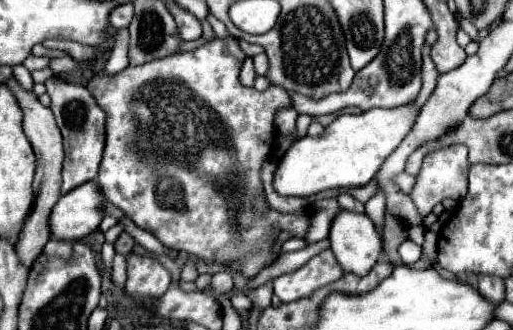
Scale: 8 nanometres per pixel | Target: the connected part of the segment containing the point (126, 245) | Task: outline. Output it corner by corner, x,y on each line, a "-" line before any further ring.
122,233
120,237
118,237
118,241
114,243
114,249
118,251
118,253
124,253
124,255
128,255
128,253
132,253
132,249
136,247
136,241
128,235
128,233

